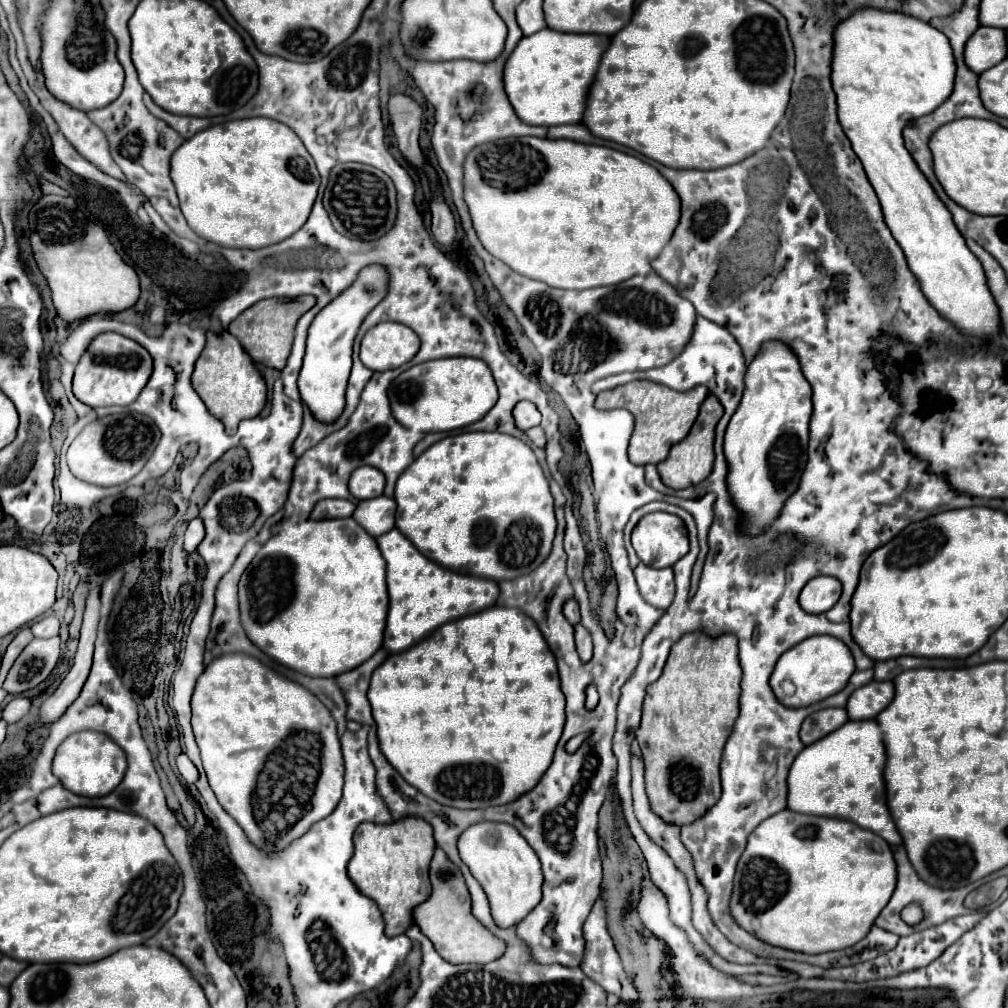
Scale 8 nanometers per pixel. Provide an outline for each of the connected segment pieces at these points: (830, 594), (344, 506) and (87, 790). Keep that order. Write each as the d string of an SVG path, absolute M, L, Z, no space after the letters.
M815 577L811 579L799 597L801 607L807 613L827 613L841 597L841 581L835 577Z
M321 499L313 511L313 519L339 519L339 517L351 517L355 511L355 503L347 499Z
M81 731L77 735L67 737L53 759L53 775L61 781L65 789L81 797L105 797L109 795L123 779L127 769L125 753L117 743L113 743L107 735L95 731Z

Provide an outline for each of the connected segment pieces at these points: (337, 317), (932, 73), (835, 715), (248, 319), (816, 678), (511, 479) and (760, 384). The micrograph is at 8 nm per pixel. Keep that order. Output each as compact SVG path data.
M367 265L359 271L357 279L341 291L325 309L321 309L311 327L309 327L309 337L307 337L307 351L303 359L303 369L299 375L299 391L301 399L309 405L313 415L323 421L331 423L341 415L345 407L345 389L351 373L351 353L353 353L353 341L355 335L369 315L387 297L389 291L389 273L383 265Z
M861 11L853 19L845 19L837 29L837 51L833 53L833 89L837 93L839 119L843 131L849 135L853 151L861 159L869 183L873 185L885 215L885 223L891 229L895 241L905 253L907 265L919 279L921 291L927 301L951 321L963 335L993 341L1001 333L1001 317L997 303L985 283L985 271L979 259L969 251L963 235L957 231L949 209L941 203L931 183L919 171L913 157L903 147L901 131L917 117L933 113L941 103L949 99L955 85L957 65L949 39L929 23L921 23L909 15L895 15L887 11Z
M829 707L829 709L815 711L801 725L801 741L805 745L811 745L823 739L825 735L829 735L831 731L839 729L845 721L849 721L849 717L847 717L847 711L841 707Z
M303 295L297 299L265 299L249 309L245 309L231 325L229 333L239 339L239 343L245 347L245 351L253 357L253 361L263 363L265 367L273 369L283 369L287 363L287 357L291 353L291 343L293 343L293 333L299 317L307 313L315 305L315 297Z
M815 635L797 643L779 657L771 675L771 687L783 705L807 707L811 703L827 699L829 695L839 693L853 673L855 661L849 647L833 635Z
M461 433L441 439L423 451L395 485L395 527L441 567L493 581L515 579L539 567L555 537L555 513L549 483L535 453L517 437L505 433Z
M767 341L761 345L755 359L747 365L743 399L733 413L725 433L725 457L729 463L729 491L735 507L745 517L745 529L749 535L761 533L783 507L785 499L797 489L799 477L807 461L807 433L811 417L811 387L801 373L801 365L793 349L783 341Z

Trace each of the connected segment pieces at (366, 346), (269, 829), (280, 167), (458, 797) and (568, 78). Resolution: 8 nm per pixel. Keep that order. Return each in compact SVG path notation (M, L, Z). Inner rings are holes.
M379 323L361 341L361 361L371 371L397 369L419 351L417 333L403 323Z
M223 655L221 659L213 659L205 667L203 675L197 679L191 707L193 707L193 719L191 719L193 733L195 733L197 745L201 749L201 759L203 759L203 767L205 767L209 783L211 783L211 789L217 795L219 803L225 807L225 811L229 811L229 815L233 815L233 819L237 819L241 829L247 833L247 837L255 845L263 847L265 851L285 849L293 839L301 837L315 821L323 819L325 815L329 815L335 809L335 805L339 803L339 797L341 797L341 787L343 787L343 755L341 755L341 745L339 745L339 737L337 737L337 725L333 723L329 709L315 695L305 691L305 687L277 675L269 667L257 663L257 659L249 659L249 655Z
M267 117L227 121L193 135L173 153L171 179L189 227L207 241L237 249L261 249L299 231L311 213L321 183L317 165L295 131Z
M493 605L493 607L487 607L479 613L449 621L449 623L441 625L439 629L435 629L427 639L409 647L407 651L389 655L377 667L377 671L373 671L367 697L369 697L371 709L373 709L373 719L377 723L379 747L381 747L381 753L385 755L385 759L401 773L401 777L409 785L417 787L423 795L427 795L429 799L433 799L441 805L449 805L449 807L457 807L457 809L483 809L489 805L491 807L505 805L505 803L517 799L519 795L523 795L525 791L533 789L537 785L537 779L541 779L541 775L547 771L547 767L553 759L555 745L561 737L563 723L565 723L565 711L563 711L565 709L565 695L559 687L555 657L549 651L549 645L545 643L535 621L529 619L521 609L513 609L513 607Z
M555 29L523 37L505 63L505 91L515 113L529 125L581 123L589 89L595 81L603 53L609 49L609 35L563 33Z

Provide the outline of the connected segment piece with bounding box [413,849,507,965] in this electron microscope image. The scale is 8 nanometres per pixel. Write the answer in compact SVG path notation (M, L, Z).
M435 849L429 875L433 885L431 897L419 907L415 907L413 917L415 917L415 923L421 927L421 931L433 941L439 955L445 961L455 965L489 963L489 961L495 961L497 955L503 955L507 949L507 943L495 937L479 919L475 919L475 915L471 913L471 895L467 891L465 879L441 849Z

